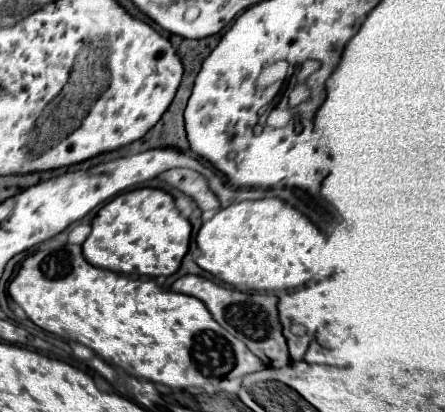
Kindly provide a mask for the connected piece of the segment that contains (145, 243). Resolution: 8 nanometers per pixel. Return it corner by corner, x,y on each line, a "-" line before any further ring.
152,187
126,191
108,201
92,219
92,233
82,243
88,263
114,273
136,273
146,277
174,275
188,251
192,225
174,207
170,193

